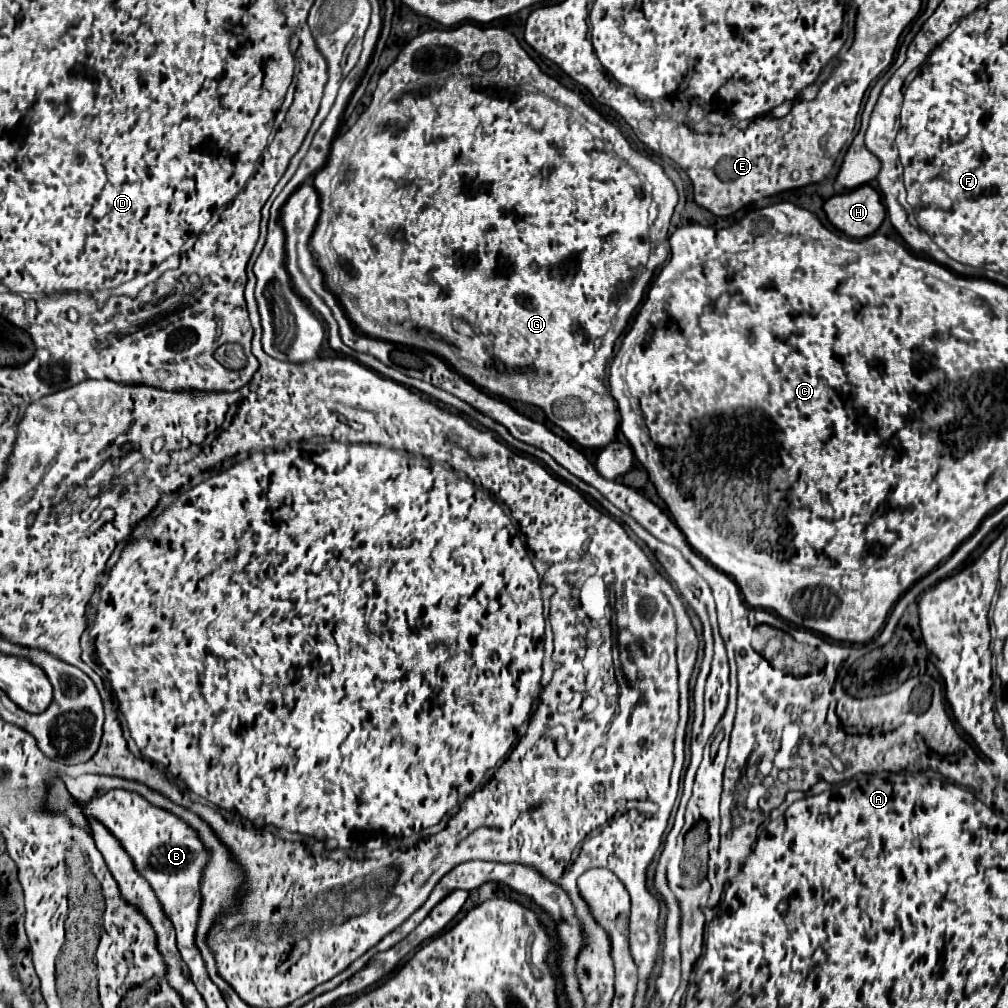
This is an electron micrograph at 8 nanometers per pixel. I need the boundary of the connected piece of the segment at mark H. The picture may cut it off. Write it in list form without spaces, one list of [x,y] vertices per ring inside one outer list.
[[[870,185],[830,197],[824,203],[824,211],[836,229],[856,239],[872,235],[886,217],[880,195]]]

